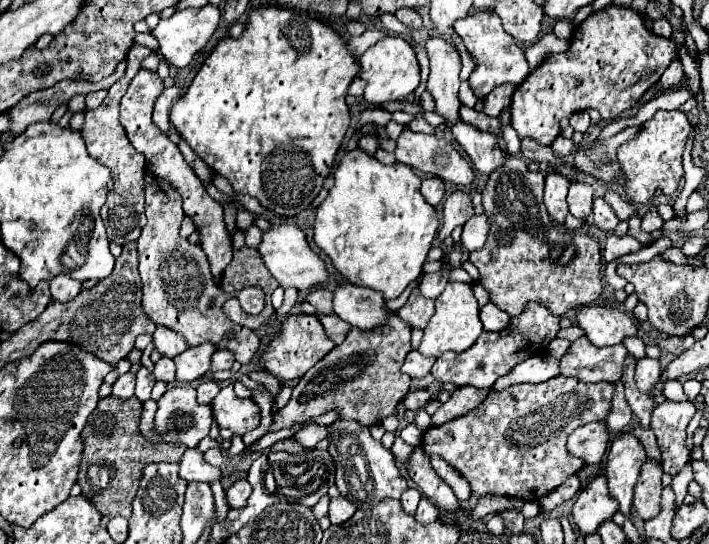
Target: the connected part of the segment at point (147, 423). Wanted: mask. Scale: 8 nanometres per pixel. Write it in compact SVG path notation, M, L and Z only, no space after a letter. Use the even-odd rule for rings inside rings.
M148 399L142 403L142 435L148 437L148 441L156 443L158 437L152 433L152 423L154 423L154 413L156 413L156 401Z

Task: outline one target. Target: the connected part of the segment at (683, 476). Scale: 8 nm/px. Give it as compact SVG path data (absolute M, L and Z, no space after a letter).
M687 463L684 469L680 471L672 480L671 487L676 496L676 511L683 504L684 498L687 494L687 488L690 481L693 480L693 472L691 463Z

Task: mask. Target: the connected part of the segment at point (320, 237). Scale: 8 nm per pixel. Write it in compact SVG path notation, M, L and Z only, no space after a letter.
M362 149L346 151L332 171L334 185L316 211L314 241L332 259L334 267L354 285L382 291L386 299L396 299L414 279L422 275L422 265L438 231L438 215L420 193L420 177L410 165L384 165Z

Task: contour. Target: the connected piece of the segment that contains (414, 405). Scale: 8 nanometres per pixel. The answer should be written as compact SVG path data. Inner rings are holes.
M426 389L412 391L412 393L408 393L408 395L404 397L404 405L406 405L406 409L410 409L410 411L422 409L428 401L430 401L430 393L428 393Z

